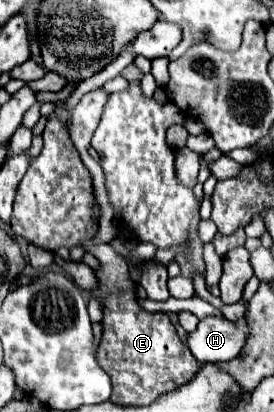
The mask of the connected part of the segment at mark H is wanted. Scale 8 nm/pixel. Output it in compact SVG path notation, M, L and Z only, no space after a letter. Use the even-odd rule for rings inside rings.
M206 316L200 320L198 328L192 334L188 334L188 348L194 354L194 358L200 362L226 362L226 360L234 360L240 354L246 340L248 340L246 316L242 316L236 322L224 316Z

